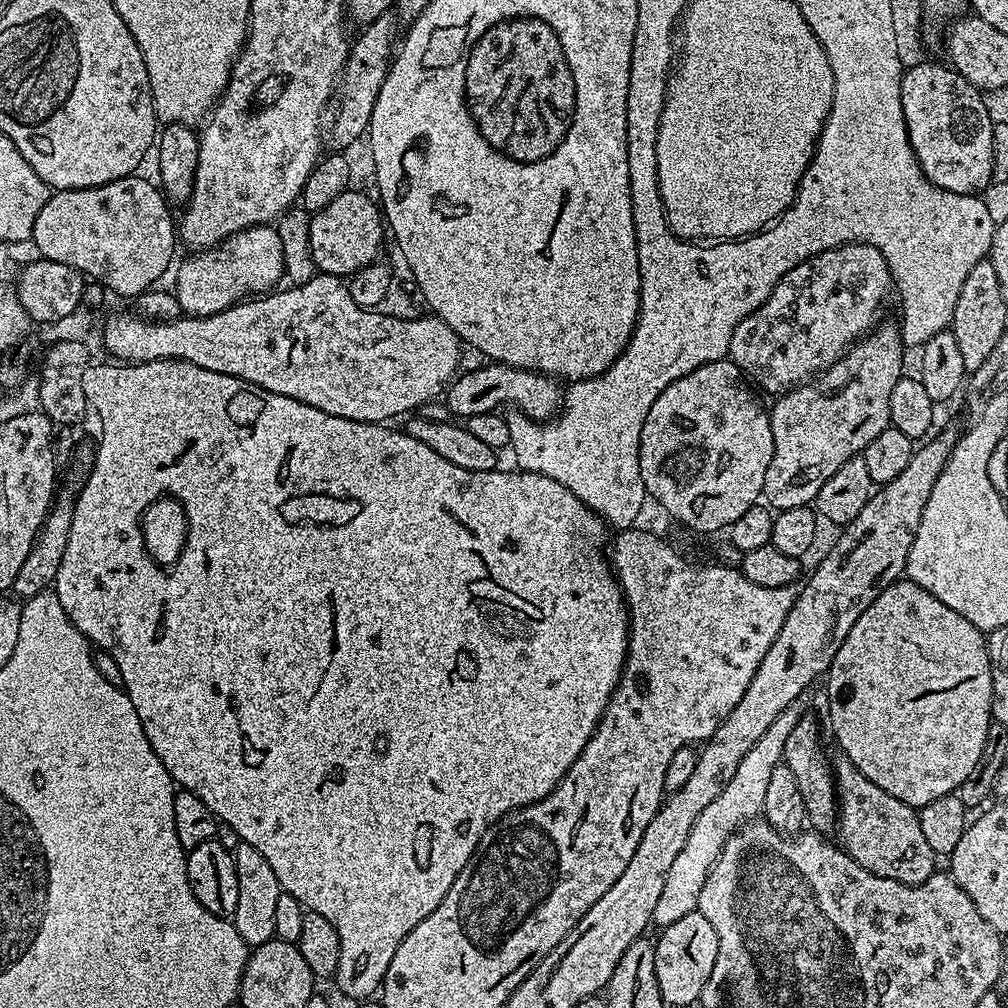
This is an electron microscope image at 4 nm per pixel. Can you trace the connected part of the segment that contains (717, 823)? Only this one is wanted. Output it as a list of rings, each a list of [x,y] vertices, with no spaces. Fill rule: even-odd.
[[[803,699],[795,700],[778,718],[774,718],[774,723],[770,725],[770,730],[754,742],[754,746],[742,758],[742,763],[738,765],[738,771],[734,778],[726,782],[726,790],[698,814],[698,822],[694,822],[694,830],[690,830],[690,838],[686,838],[686,846],[682,846],[678,858],[670,865],[670,874],[666,874],[666,886],[662,889],[662,895],[658,897],[658,906],[654,906],[652,924],[657,929],[669,928],[678,918],[686,918],[686,914],[697,911],[700,902],[700,891],[714,866],[714,862],[724,849],[724,844],[743,824],[749,823],[763,813],[766,802],[766,790],[770,783],[770,777],[777,766],[784,758],[784,747],[786,738],[790,738],[790,733],[794,726],[806,715]]]

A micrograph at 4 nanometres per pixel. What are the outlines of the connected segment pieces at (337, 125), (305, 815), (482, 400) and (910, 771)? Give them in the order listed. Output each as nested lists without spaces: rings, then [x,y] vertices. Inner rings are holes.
[[[384,12],[378,18],[374,18],[374,22],[363,25],[360,37],[353,39],[348,51],[348,58],[344,63],[344,71],[340,73],[340,79],[338,81],[338,91],[334,96],[334,108],[340,113],[332,120],[332,144],[333,149],[340,150],[348,148],[356,139],[363,137],[368,130],[368,123],[372,117],[372,111],[374,110],[374,102],[378,102],[378,90],[382,90],[382,82],[386,78],[388,73],[388,65],[392,63],[392,57],[394,55],[394,40],[392,44],[392,35],[396,32],[396,24],[398,20],[392,12]]]
[[[116,362],[108,363],[112,364],[89,363],[80,382],[91,411],[96,411],[96,416],[100,419],[100,445],[95,445],[92,468],[83,477],[84,489],[81,487],[76,494],[74,522],[70,522],[70,539],[66,542],[66,554],[62,554],[62,566],[58,566],[54,585],[56,597],[58,602],[62,602],[62,610],[66,610],[70,622],[74,622],[78,630],[82,630],[89,644],[101,652],[108,652],[110,658],[118,662],[118,667],[122,669],[123,689],[128,693],[130,702],[134,702],[134,710],[138,710],[142,730],[146,730],[146,738],[150,746],[154,746],[154,754],[158,754],[162,766],[166,766],[173,781],[183,791],[193,792],[195,796],[202,798],[202,802],[210,806],[220,824],[229,824],[243,843],[254,846],[254,850],[258,850],[258,854],[262,854],[262,858],[270,862],[270,870],[274,870],[274,878],[278,878],[283,891],[294,894],[294,898],[298,898],[304,909],[322,914],[322,918],[326,918],[326,922],[330,922],[330,926],[338,930],[340,954],[334,977],[335,987],[343,990],[350,998],[362,1001],[371,997],[375,988],[377,991],[383,985],[390,958],[394,958],[394,950],[402,946],[402,938],[406,938],[406,934],[410,934],[410,930],[414,930],[414,926],[418,926],[418,922],[422,922],[426,914],[434,914],[434,910],[438,910],[442,898],[446,898],[450,886],[454,886],[454,878],[462,874],[462,866],[470,862],[488,827],[508,812],[538,802],[553,792],[570,766],[574,766],[586,742],[590,742],[600,725],[606,706],[616,693],[628,653],[628,605],[624,602],[620,582],[606,555],[606,522],[598,513],[574,498],[574,494],[570,494],[570,490],[566,490],[562,482],[554,482],[554,478],[523,470],[462,470],[462,466],[454,466],[454,462],[446,462],[446,458],[434,454],[434,450],[418,442],[418,438],[410,438],[408,431],[400,429],[399,432],[392,428],[396,426],[389,426],[387,423],[367,424],[350,418],[338,418],[314,406],[306,406],[306,402],[298,402],[294,398],[286,398],[282,394],[254,386],[242,378],[218,374],[214,370],[202,370],[202,366],[193,364],[128,362],[121,366]]]
[[[495,362],[485,363],[485,368],[461,371],[446,389],[446,403],[453,417],[467,418],[503,409],[503,404],[517,412],[526,413],[531,420],[550,420],[561,411],[562,388],[551,376],[521,368],[511,368]],[[461,416],[461,417],[460,417]]]
[[[901,578],[895,580],[866,610],[862,610],[862,618],[854,622],[850,634],[846,634],[846,642],[842,642],[838,654],[834,654],[834,662],[828,667],[826,681],[828,680],[828,720],[832,723],[832,732],[836,735],[836,744],[841,748],[843,759],[849,760],[874,786],[882,786],[886,794],[894,794],[911,808],[919,810],[926,806],[926,802],[934,802],[934,798],[953,795],[964,782],[976,771],[983,758],[983,748],[986,746],[987,728],[992,719],[992,667],[988,657],[988,640],[985,633],[980,631],[974,622],[966,622],[962,614],[950,610],[946,602],[938,602],[930,590],[922,590],[912,580]]]

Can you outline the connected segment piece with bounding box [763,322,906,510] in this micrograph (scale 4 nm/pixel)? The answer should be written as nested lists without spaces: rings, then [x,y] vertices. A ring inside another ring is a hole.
[[[877,323],[867,336],[857,340],[839,360],[808,383],[775,397],[776,405],[770,408],[768,417],[774,434],[774,458],[770,458],[770,466],[766,466],[763,494],[773,509],[809,507],[834,470],[840,469],[850,458],[863,454],[866,446],[890,427],[890,393],[894,382],[898,382],[905,371],[906,349],[899,327],[895,323],[884,323]]]

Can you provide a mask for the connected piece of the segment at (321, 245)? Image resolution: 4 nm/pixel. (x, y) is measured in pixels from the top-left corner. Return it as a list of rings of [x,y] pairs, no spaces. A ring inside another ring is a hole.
[[[349,190],[338,194],[330,206],[311,213],[310,252],[319,271],[350,278],[367,264],[377,263],[380,247],[386,240],[386,221],[375,199],[364,192]]]

